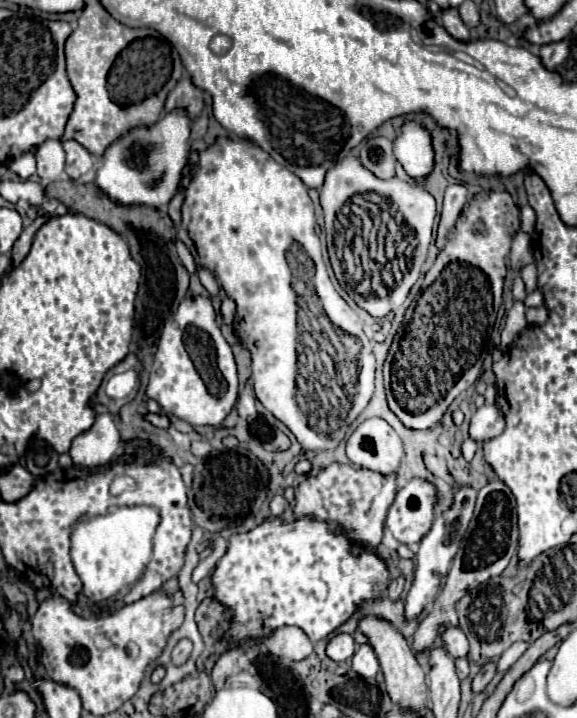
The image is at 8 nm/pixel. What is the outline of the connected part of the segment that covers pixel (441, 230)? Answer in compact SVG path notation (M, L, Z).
M462 183L448 185L446 195L444 195L442 219L440 219L440 227L438 227L438 239L436 239L438 249L444 247L444 243L446 243L446 231L450 231L452 225L456 223L456 219L460 215L460 209L464 207L466 199L468 199L468 189Z

